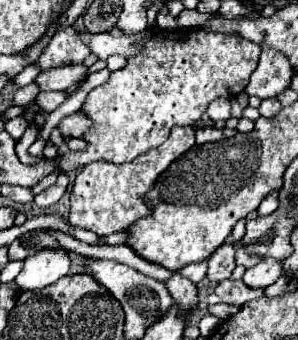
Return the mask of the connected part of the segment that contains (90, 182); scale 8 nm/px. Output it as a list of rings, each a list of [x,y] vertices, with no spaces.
[[[174,126],[170,138],[146,152],[134,158],[132,162],[124,164],[110,164],[110,162],[92,162],[84,166],[76,180],[70,194],[70,224],[92,230],[98,236],[108,236],[114,232],[122,232],[130,226],[130,222],[136,222],[138,218],[144,218],[148,214],[148,206],[144,204],[144,194],[148,188],[152,188],[152,182],[156,182],[158,174],[164,172],[164,168],[170,166],[180,154],[184,154],[188,148],[194,146],[194,128],[192,126]]]

